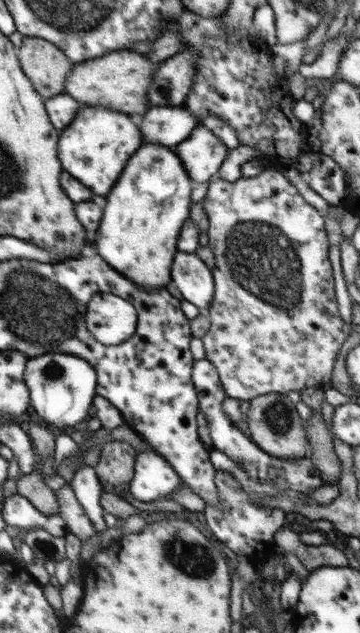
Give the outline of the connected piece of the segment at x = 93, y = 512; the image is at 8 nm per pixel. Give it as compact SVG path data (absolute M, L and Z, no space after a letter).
M81 466L74 473L72 483L70 483L73 493L82 504L84 511L90 516L92 523L95 524L96 531L101 533L107 529L104 521L104 511L100 506L100 495L103 489L98 481L95 468L92 466Z

